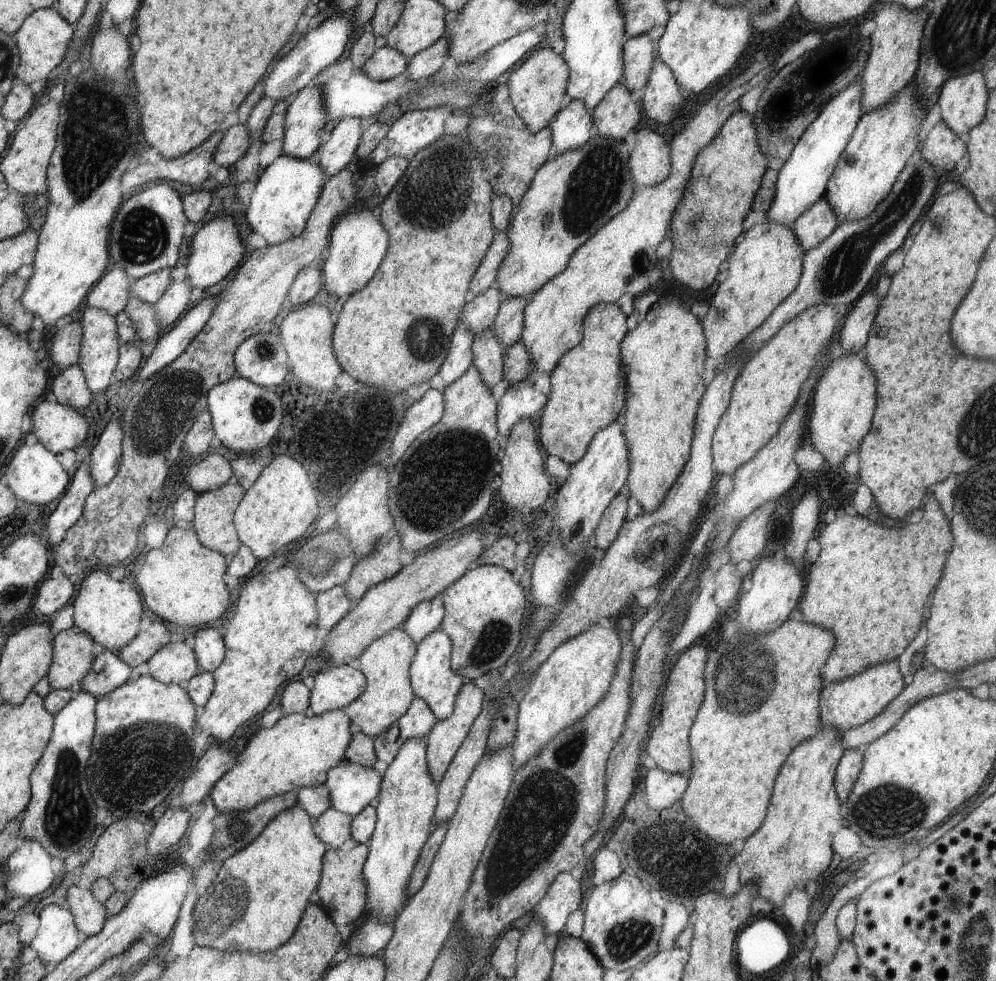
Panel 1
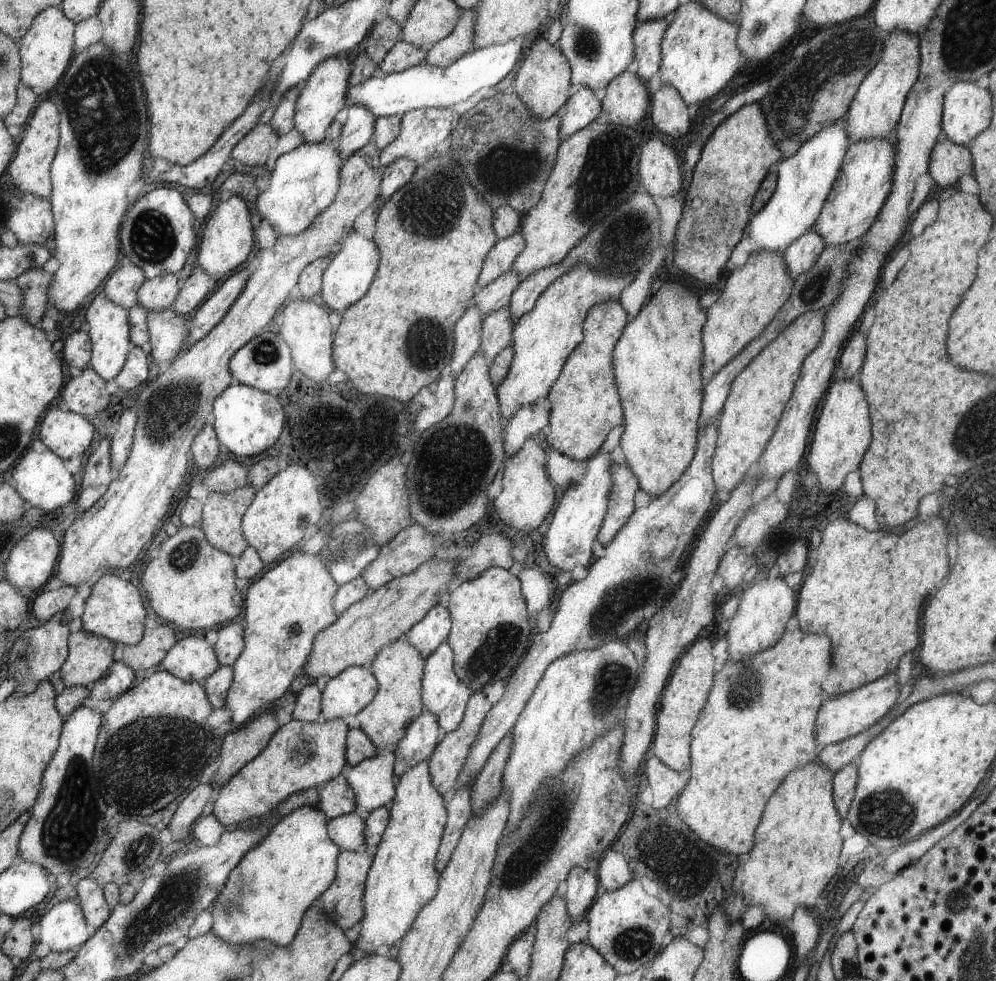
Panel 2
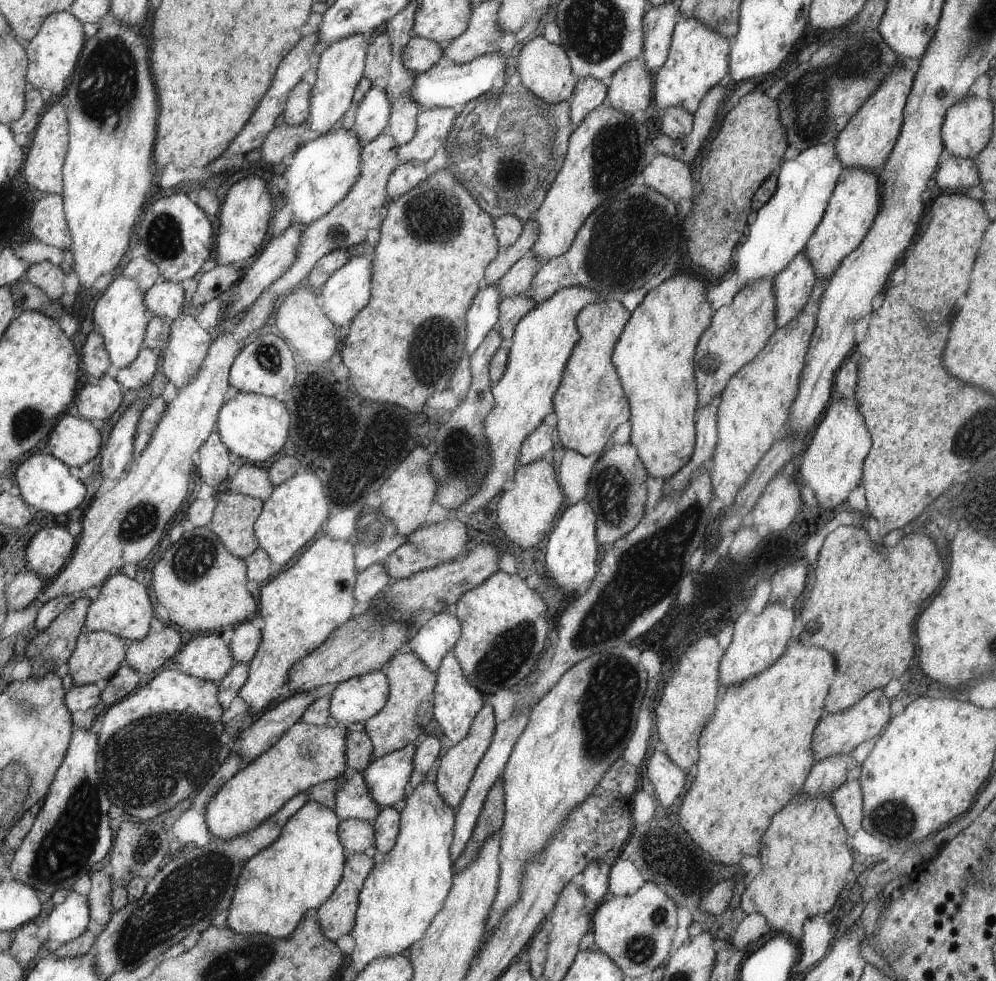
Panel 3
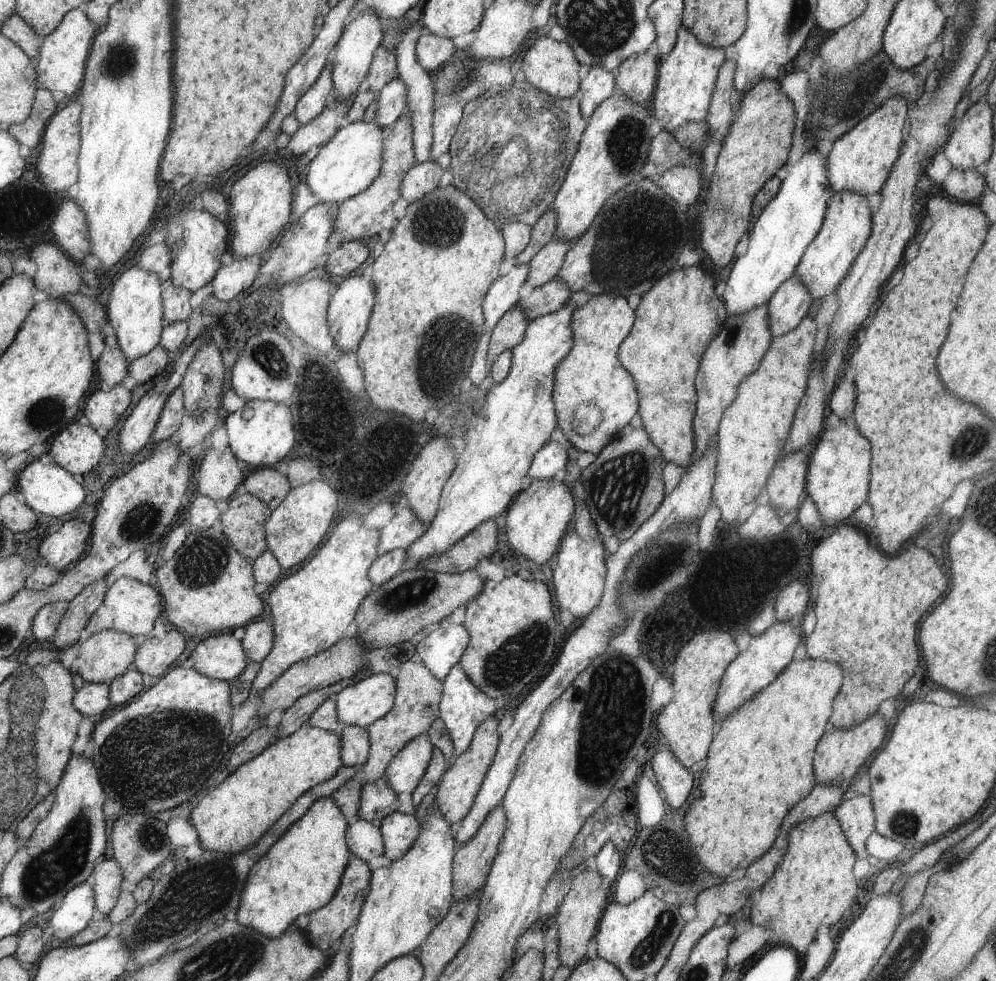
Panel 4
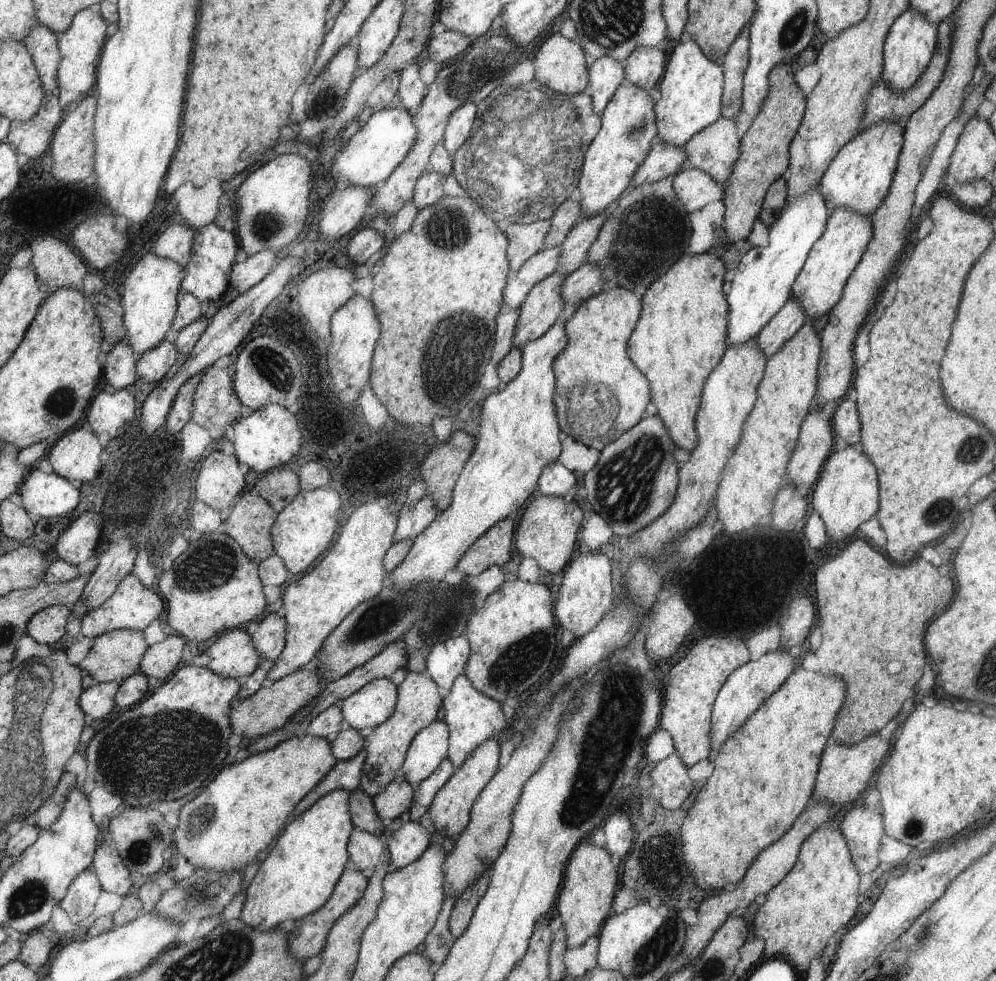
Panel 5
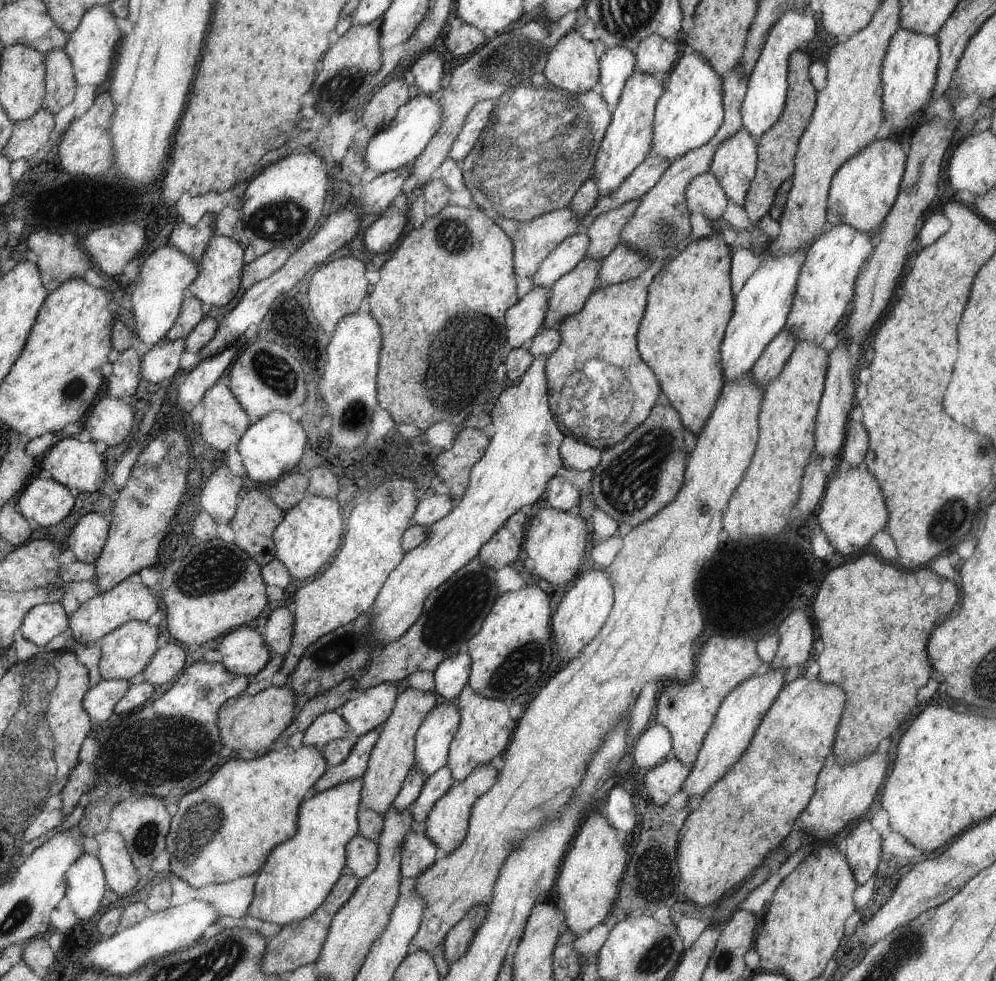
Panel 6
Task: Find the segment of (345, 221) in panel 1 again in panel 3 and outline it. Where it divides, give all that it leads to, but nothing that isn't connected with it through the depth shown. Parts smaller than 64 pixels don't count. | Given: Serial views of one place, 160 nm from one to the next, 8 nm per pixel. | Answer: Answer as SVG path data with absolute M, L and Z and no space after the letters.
M365 256L350 257L322 286L322 308L339 327L352 324L353 318L369 303L372 263Z

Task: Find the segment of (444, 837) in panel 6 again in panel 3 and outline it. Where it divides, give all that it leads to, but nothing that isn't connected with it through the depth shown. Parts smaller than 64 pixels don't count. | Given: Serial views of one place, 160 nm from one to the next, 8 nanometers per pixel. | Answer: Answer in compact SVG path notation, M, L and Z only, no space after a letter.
M485 703L482 710L478 712L473 720L473 726L466 738L442 756L440 766L438 766L438 776L436 778L436 788L438 794L444 799L444 802L452 808L461 806L462 799L465 798L466 791L469 790L473 776L476 774L478 763L484 758L486 751L489 750L490 743L493 742L493 736L496 734L496 722L493 708Z

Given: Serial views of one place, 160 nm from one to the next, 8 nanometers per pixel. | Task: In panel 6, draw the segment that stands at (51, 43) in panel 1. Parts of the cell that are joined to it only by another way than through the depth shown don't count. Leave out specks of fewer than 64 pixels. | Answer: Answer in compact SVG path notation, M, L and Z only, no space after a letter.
M108 6L92 7L82 18L80 26L71 34L64 45L64 52L70 57L74 78L78 86L100 86L112 74L116 62L120 32L116 28L116 18Z

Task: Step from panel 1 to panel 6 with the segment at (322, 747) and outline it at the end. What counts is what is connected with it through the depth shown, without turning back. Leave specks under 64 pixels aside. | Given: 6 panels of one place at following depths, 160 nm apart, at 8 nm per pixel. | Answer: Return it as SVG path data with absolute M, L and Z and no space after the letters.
M344 737L342 740L333 740L321 750L307 746L294 750L286 746L281 750L268 751L260 757L241 756L226 762L218 768L212 780L207 780L206 784L202 784L202 788L188 792L176 804L178 811L174 814L173 828L166 843L172 874L190 884L192 888L257 876L273 848L297 833L300 816L298 808L301 808L300 804L303 803L306 792L316 786L318 779L328 768L340 764L350 754L355 742L355 737Z

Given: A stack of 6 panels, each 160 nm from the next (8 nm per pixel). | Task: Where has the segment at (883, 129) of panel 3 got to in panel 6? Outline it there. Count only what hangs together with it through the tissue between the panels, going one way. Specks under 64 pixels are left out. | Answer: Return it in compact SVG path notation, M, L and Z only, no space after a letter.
M893 136L880 140L876 138L850 157L831 180L827 200L829 226L850 225L866 234L878 230L897 199L908 160L908 148L908 142L902 144L901 139Z

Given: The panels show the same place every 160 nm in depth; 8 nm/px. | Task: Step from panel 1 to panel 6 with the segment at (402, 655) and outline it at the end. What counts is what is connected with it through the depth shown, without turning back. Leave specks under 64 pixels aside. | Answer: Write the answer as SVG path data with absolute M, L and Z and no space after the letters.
M408 687L398 696L397 706L381 726L381 736L369 756L369 768L363 777L361 790L361 806L378 814L385 815L394 806L401 787L404 786L409 772L416 766L416 736L421 724L438 704L436 692L423 693Z

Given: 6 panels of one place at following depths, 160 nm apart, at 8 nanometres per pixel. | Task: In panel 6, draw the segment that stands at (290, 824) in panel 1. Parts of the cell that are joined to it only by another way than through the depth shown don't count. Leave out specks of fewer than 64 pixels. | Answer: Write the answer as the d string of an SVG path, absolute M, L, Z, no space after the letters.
M360 777L312 794L302 803L297 833L270 852L265 866L257 873L255 897L246 915L283 927L295 920L303 921L320 908L345 873L348 844L360 832L363 786Z

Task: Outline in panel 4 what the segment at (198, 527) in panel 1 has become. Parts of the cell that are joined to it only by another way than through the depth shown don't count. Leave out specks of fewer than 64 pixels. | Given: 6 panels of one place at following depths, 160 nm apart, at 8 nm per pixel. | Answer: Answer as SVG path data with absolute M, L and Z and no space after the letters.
M252 494L236 496L228 502L228 510L222 513L222 533L241 556L256 560L268 551L265 540L265 523L272 514L264 501Z

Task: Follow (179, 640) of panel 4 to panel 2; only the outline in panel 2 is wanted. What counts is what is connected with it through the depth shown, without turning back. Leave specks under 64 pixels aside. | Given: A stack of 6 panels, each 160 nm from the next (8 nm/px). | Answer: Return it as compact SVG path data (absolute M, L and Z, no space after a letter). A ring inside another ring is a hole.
M176 526L171 538L160 545L158 557L148 562L142 578L147 602L160 618L176 624L182 630L202 630L202 628L230 622L242 612L242 608L245 608L244 594L238 592L236 588L232 555L210 544L208 537L200 527ZM162 623L158 628L148 629L140 643L123 645L121 661L135 671L150 670L161 665L161 660L176 643L174 631Z

